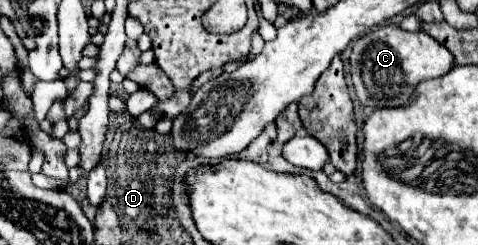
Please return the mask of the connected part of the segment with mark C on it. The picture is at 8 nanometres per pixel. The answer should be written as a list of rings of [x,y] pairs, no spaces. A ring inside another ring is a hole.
[[[379,26],[353,42],[349,64],[359,102],[367,108],[393,108],[405,106],[419,82],[447,74],[453,68],[453,54],[423,32],[405,32],[399,26]]]

